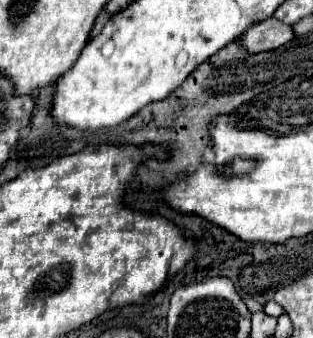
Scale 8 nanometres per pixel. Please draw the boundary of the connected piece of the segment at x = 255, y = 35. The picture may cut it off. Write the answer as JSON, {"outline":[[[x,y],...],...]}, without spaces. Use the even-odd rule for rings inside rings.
{"outline":[[[268,17],[260,21],[256,27],[250,27],[242,37],[240,45],[250,53],[270,51],[282,47],[294,39],[294,29],[286,23],[280,23],[276,17]]]}

